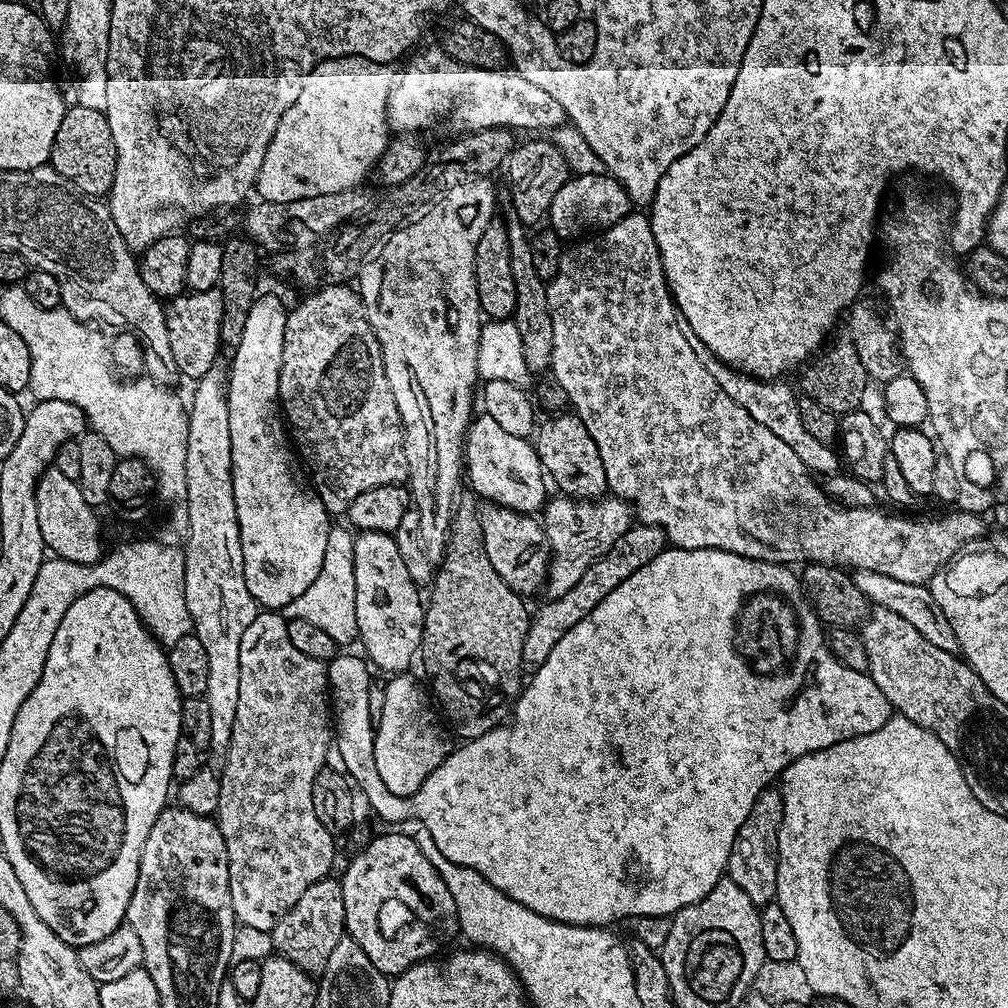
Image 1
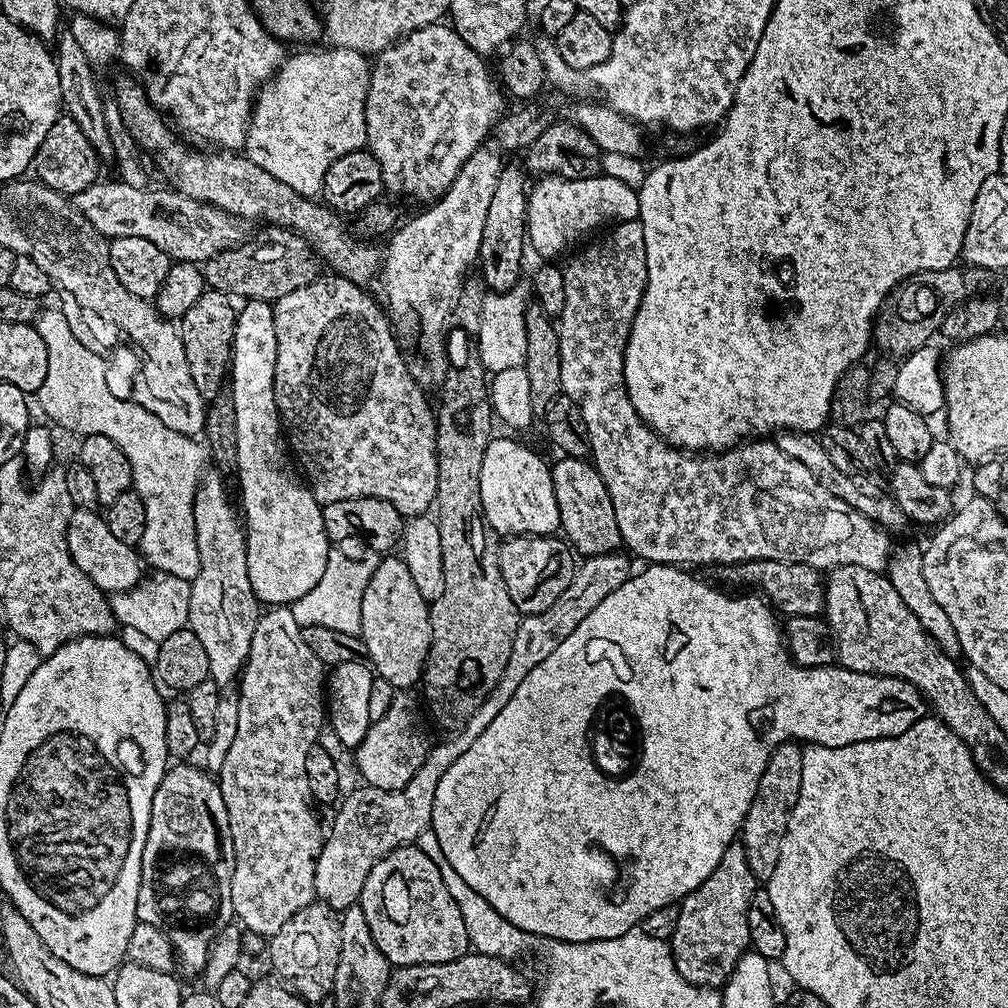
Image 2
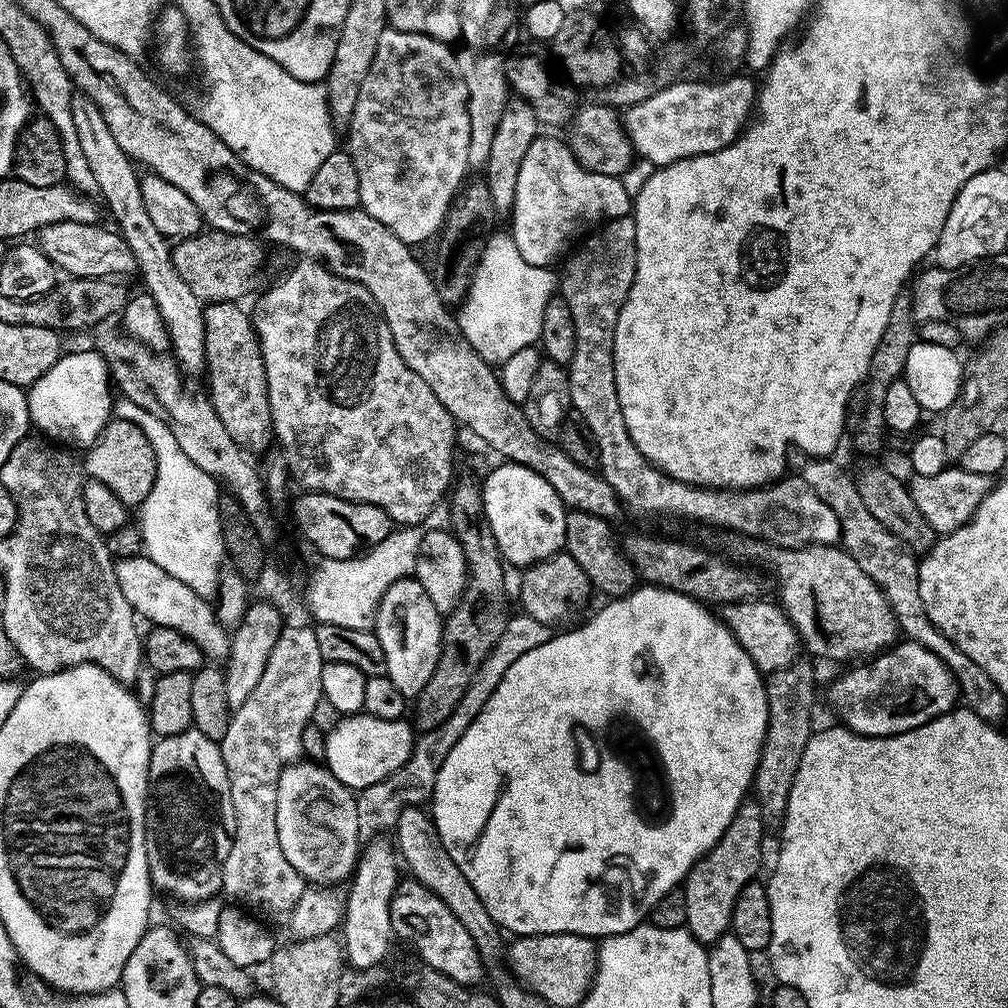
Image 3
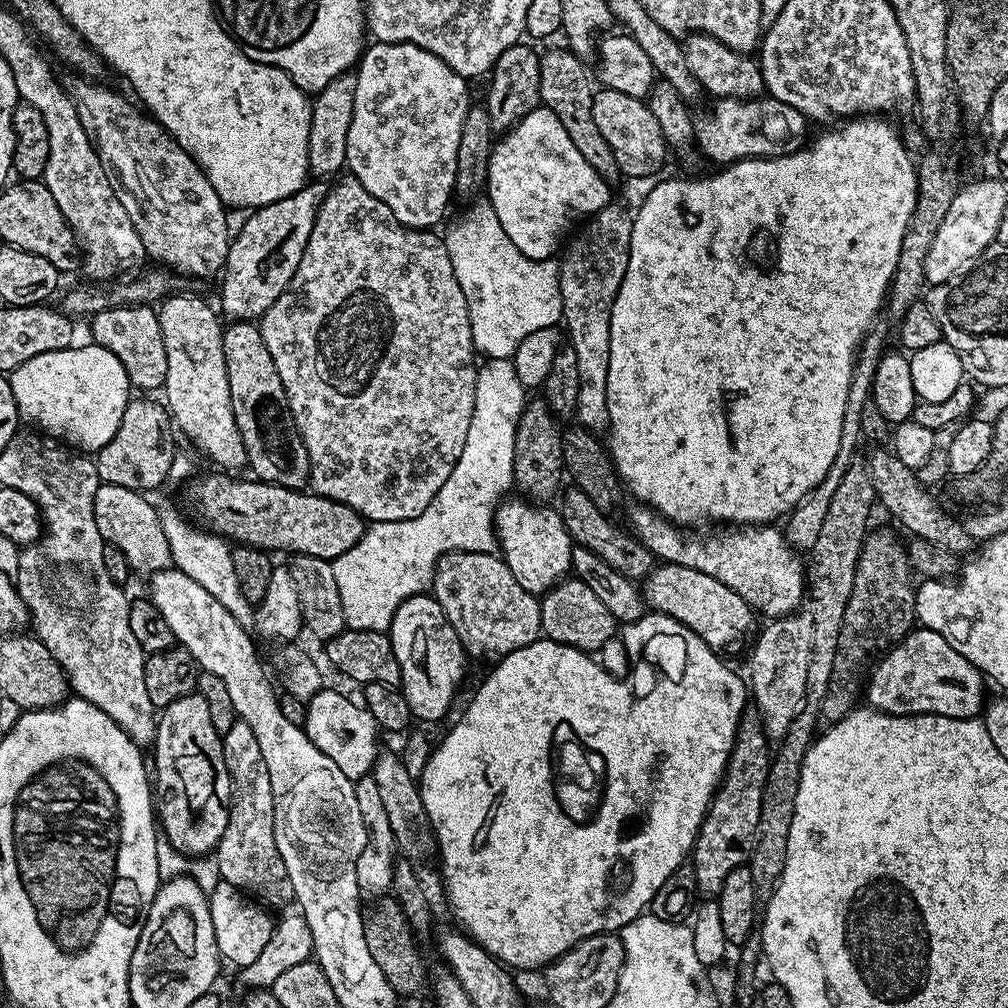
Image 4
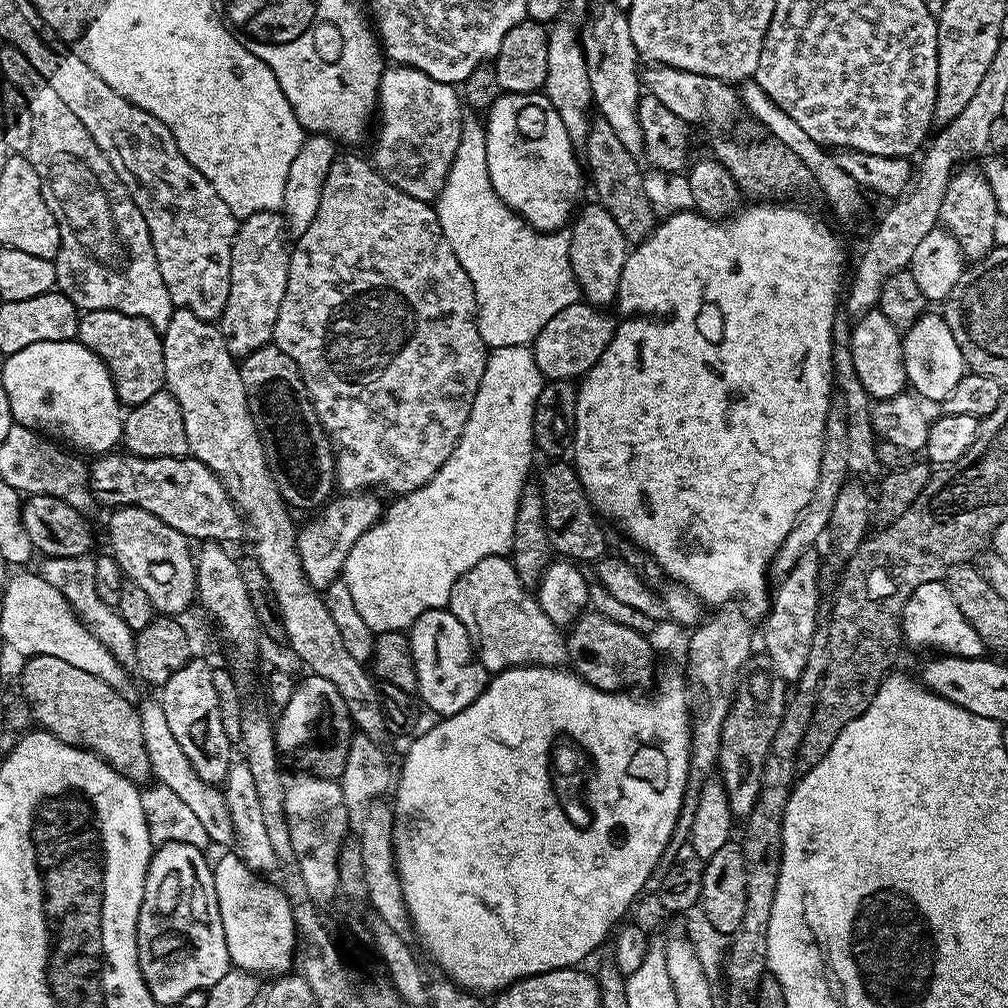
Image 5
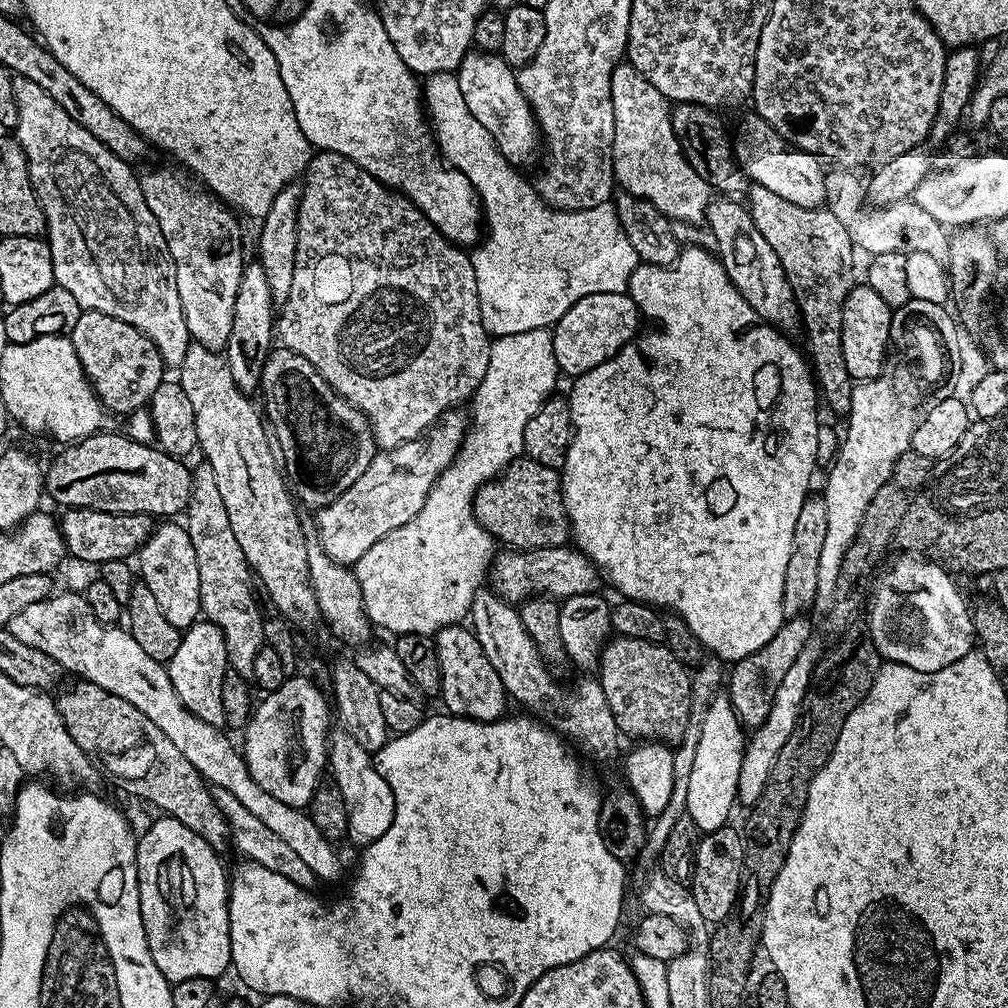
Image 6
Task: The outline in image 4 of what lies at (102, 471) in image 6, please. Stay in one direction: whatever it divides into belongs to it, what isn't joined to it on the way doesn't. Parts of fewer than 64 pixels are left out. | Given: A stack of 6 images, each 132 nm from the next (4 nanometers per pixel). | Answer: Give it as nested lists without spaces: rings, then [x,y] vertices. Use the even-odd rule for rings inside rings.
[[[197,475],[187,485],[188,500],[192,503],[191,515],[195,523],[229,542],[263,550],[281,548],[287,554],[313,556],[331,562],[346,554],[350,546],[364,537],[364,517],[342,502],[334,502],[308,490],[265,484],[255,478],[231,480],[228,477],[231,475],[218,475],[222,476]]]

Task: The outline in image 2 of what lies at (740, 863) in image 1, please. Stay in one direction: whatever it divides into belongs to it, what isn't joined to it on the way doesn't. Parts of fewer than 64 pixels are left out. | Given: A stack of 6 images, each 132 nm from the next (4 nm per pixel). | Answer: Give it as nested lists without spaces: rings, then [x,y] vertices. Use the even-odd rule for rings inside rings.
[[[789,742],[776,747],[774,754],[770,754],[766,762],[766,770],[762,770],[762,778],[758,778],[754,802],[750,802],[750,810],[746,810],[746,818],[739,830],[738,840],[746,850],[750,874],[754,874],[758,882],[766,882],[778,866],[778,854],[782,854],[782,838],[786,838],[790,814],[802,790],[803,757],[804,748],[799,743]]]

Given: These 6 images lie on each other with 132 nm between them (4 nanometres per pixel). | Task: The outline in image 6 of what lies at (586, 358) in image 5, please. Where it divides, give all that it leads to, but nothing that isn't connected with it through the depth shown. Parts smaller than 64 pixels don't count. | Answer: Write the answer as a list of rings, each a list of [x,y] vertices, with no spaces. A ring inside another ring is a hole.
[[[627,292],[590,294],[586,298],[578,298],[578,302],[574,302],[574,306],[570,306],[570,310],[566,310],[566,314],[562,314],[562,318],[551,329],[556,365],[568,378],[586,374],[594,370],[594,366],[602,366],[602,362],[606,362],[611,356],[617,356],[622,346],[629,344],[641,331],[640,320],[642,321],[642,313]]]

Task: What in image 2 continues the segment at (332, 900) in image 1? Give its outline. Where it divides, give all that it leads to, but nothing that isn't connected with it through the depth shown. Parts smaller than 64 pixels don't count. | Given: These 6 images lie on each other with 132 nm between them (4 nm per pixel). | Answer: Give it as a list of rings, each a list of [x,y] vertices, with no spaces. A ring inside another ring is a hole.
[[[313,902],[298,910],[266,944],[267,955],[272,955],[272,964],[276,967],[275,975],[312,1006],[332,996],[341,950],[340,921],[337,913],[323,902]]]

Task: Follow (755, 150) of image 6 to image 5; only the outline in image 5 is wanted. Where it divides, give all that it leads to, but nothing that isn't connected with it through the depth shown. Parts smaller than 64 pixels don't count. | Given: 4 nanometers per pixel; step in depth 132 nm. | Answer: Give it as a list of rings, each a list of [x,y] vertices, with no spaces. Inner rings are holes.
[[[652,64],[642,72],[642,88],[647,95],[658,98],[666,110],[678,114],[689,126],[712,123],[728,130],[739,116],[742,105],[737,91],[725,81],[693,72],[683,72],[665,64]],[[732,88],[732,89],[731,89]]]

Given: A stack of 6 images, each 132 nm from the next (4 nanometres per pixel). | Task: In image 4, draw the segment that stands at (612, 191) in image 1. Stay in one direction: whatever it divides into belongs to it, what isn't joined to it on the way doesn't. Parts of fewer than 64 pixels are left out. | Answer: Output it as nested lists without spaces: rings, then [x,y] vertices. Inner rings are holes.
[[[535,108],[493,143],[486,199],[494,214],[498,214],[498,222],[502,222],[502,230],[506,230],[506,238],[510,238],[510,242],[514,242],[514,246],[518,246],[518,250],[531,260],[553,259],[577,225],[595,216],[598,210],[610,203],[613,196],[608,188],[611,188],[609,181],[602,179],[594,166],[590,166],[590,162],[582,158],[578,146],[570,142],[570,134],[566,134],[562,122],[558,122],[558,118],[549,108]]]

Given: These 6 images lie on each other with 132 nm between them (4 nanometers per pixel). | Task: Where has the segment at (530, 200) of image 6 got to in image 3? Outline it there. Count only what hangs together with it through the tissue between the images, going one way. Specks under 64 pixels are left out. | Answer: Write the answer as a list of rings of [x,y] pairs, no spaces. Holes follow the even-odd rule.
[[[493,231],[488,237],[488,243],[484,245],[484,252],[476,262],[474,275],[468,281],[468,290],[464,294],[464,303],[459,305],[458,319],[460,329],[474,346],[474,350],[490,365],[499,366],[510,358],[510,354],[516,354],[518,350],[535,345],[540,338],[542,330],[542,313],[546,311],[546,302],[550,302],[552,296],[558,292],[558,276],[551,267],[530,266],[522,254],[518,254],[518,246],[513,242],[507,231]]]

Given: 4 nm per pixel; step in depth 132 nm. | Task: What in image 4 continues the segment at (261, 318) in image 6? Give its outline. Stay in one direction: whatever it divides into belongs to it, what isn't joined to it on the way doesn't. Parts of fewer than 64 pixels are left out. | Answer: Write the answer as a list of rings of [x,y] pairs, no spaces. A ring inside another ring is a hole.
[[[316,178],[290,194],[290,198],[270,202],[247,213],[248,221],[237,232],[235,229],[231,237],[228,257],[222,269],[224,281],[220,284],[218,308],[225,317],[229,316],[229,321],[259,321],[266,310],[274,306],[277,298],[289,291],[298,262],[302,262],[310,230],[314,230],[320,204],[328,197],[328,190],[329,185]]]

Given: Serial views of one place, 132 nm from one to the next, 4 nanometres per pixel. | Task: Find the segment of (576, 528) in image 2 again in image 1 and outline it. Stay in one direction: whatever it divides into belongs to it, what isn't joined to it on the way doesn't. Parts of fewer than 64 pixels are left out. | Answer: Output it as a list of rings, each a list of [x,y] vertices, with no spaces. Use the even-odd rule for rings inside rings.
[[[571,410],[558,412],[547,417],[534,433],[534,447],[547,479],[561,488],[565,497],[573,500],[599,500],[608,492],[606,466],[602,466],[602,454],[590,438],[590,430]]]

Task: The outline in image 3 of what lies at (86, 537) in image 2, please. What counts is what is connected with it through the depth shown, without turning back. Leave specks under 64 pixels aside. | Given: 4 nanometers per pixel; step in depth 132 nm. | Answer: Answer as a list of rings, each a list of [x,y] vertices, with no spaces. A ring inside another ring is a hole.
[[[143,554],[125,560],[116,560],[114,567],[118,586],[137,617],[144,619],[145,616],[149,620],[147,622],[149,625],[178,630],[186,634],[186,638],[193,640],[204,651],[205,657],[212,659],[213,656],[220,661],[227,657],[230,643],[229,629],[220,623],[219,618],[216,617],[215,607],[205,597],[190,590],[186,582],[178,582],[178,578],[170,578],[170,574],[162,570],[162,566],[150,562],[150,558]]]

